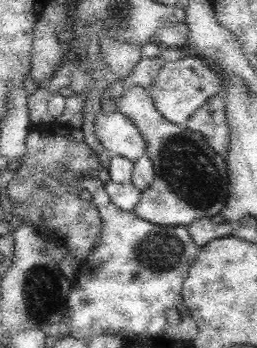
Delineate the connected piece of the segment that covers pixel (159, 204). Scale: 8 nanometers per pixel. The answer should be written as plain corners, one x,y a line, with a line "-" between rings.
141,86
128,87
123,96
116,100
120,113
130,119
143,134
147,155
153,162
155,178
150,187
142,191
135,213
148,222
160,226
188,226
202,217
213,217
221,212
228,198
229,177
226,162
222,155
216,154
208,140
200,133
190,130
186,123
174,124
162,117
147,89

